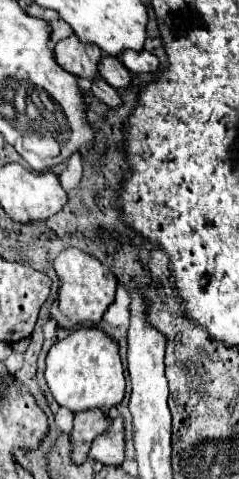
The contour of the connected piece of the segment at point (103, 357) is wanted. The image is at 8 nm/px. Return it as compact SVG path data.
M79 328L65 340L51 346L47 354L45 380L59 406L65 406L75 414L85 410L101 410L103 414L109 414L125 394L119 346L99 328Z

